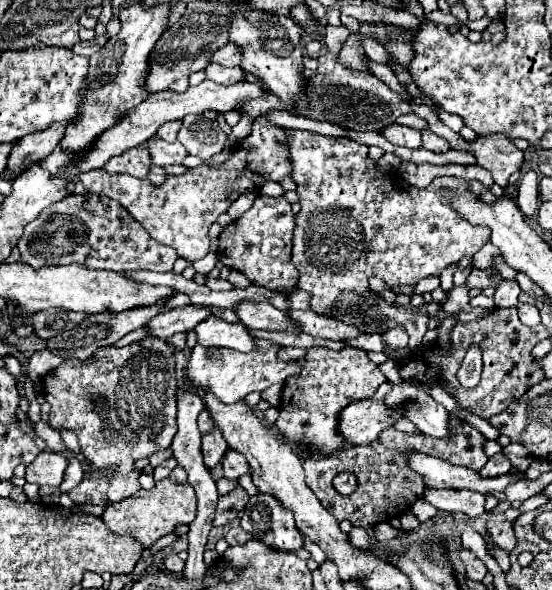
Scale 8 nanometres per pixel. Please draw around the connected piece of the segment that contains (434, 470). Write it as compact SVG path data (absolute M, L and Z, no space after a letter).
M415 452L409 454L409 464L425 480L425 484L433 488L455 488L455 490L467 488L473 492L489 494L489 492L505 490L509 484L519 480L517 476L511 474L497 476L497 478L483 478L479 476L477 470L465 466L451 466L435 456L423 456Z

